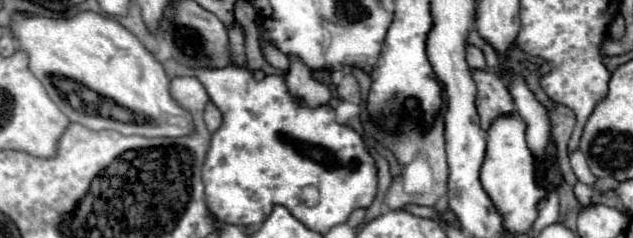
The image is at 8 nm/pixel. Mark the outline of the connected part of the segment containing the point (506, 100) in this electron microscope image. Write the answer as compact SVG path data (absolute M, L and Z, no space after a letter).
M476 69L472 73L478 87L476 109L480 115L480 125L482 125L482 131L488 131L494 119L514 113L514 101L506 83L494 71Z

